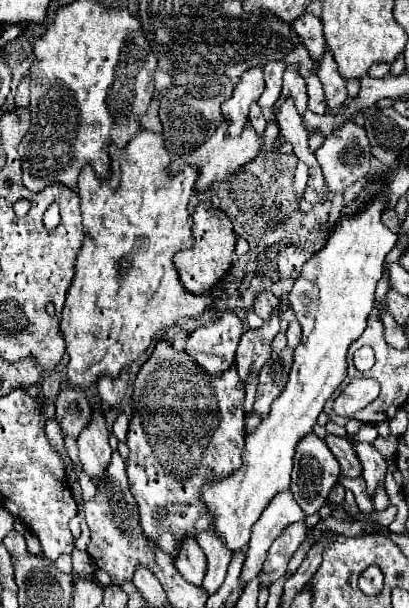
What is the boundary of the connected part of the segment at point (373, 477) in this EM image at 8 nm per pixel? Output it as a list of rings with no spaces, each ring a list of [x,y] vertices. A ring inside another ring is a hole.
[[[360,442],[356,444],[356,454],[364,466],[362,470],[362,478],[366,480],[366,488],[368,488],[368,494],[372,496],[374,490],[378,488],[378,484],[384,482],[384,476],[386,476],[386,460],[380,452],[376,452],[372,448],[372,444],[368,442]]]

